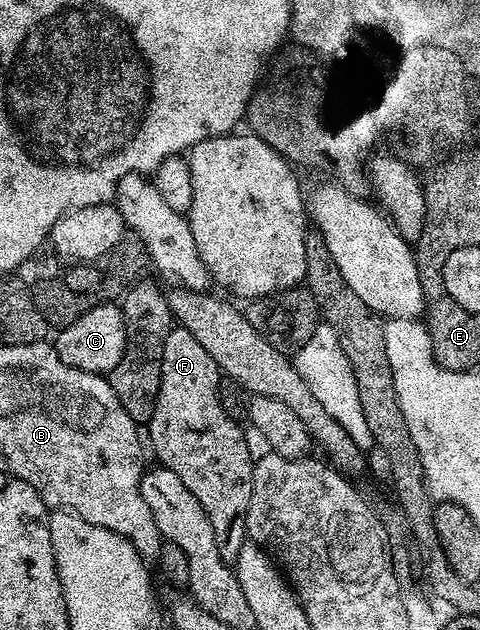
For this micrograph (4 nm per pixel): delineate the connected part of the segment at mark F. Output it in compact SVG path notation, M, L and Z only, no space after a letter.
M183 325L173 326L166 337L166 345L162 349L162 381L158 389L158 401L152 418L146 424L148 435L152 438L152 447L163 466L168 467L178 477L182 477L182 485L198 497L206 517L210 517L210 525L214 525L214 537L218 541L220 555L230 565L235 564L236 554L246 541L244 518L250 509L250 493L252 492L252 469L254 454L248 448L248 439L244 431L235 423L220 404L218 388L222 372L216 366L214 357L202 349L198 337L190 333Z

